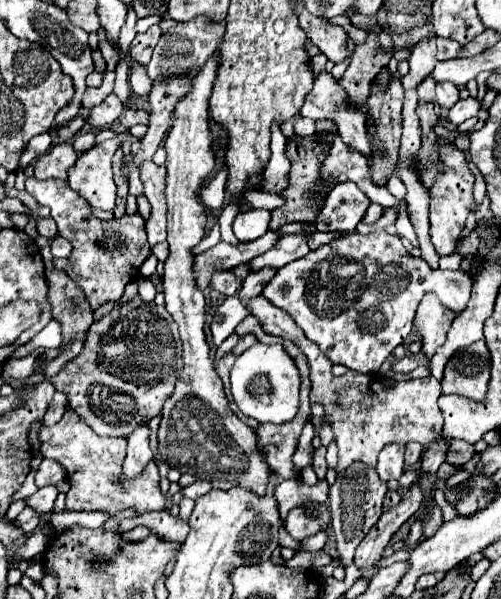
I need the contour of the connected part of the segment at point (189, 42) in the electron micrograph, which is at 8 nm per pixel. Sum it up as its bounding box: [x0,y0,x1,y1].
[133,16,225,168]

